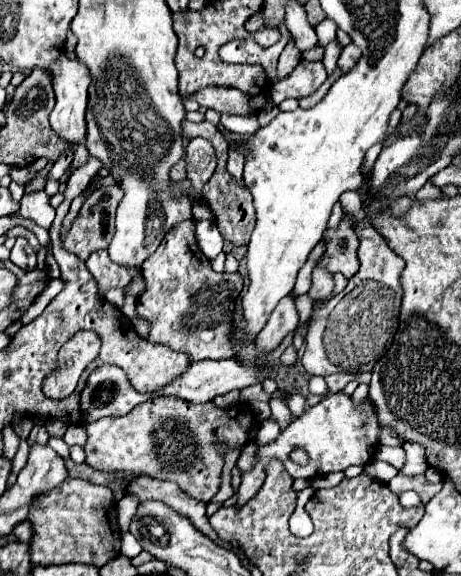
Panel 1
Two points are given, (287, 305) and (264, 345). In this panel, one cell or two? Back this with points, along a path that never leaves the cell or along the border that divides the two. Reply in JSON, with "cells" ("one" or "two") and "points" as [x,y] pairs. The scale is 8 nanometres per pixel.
{"cells":"one","points":[[283,330]]}

